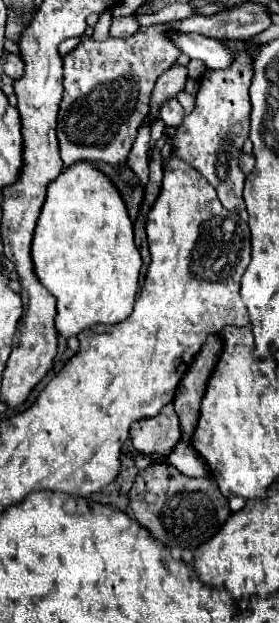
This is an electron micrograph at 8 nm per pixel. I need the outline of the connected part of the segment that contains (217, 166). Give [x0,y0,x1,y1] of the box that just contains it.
[173,41,253,213]

